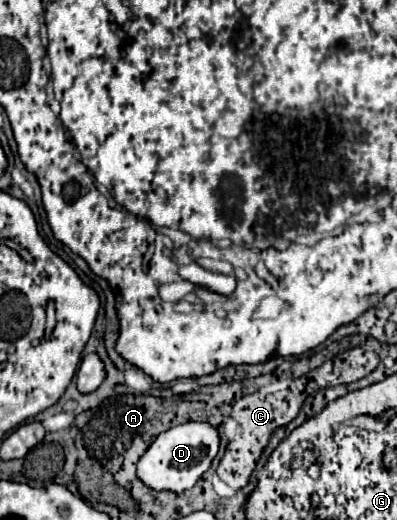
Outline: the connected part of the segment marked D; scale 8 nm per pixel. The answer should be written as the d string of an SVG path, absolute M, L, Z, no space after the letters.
M186 421L176 425L156 437L148 451L138 461L138 477L144 485L160 491L186 491L196 485L196 481L210 469L212 459L220 449L220 433L214 425L206 421Z

